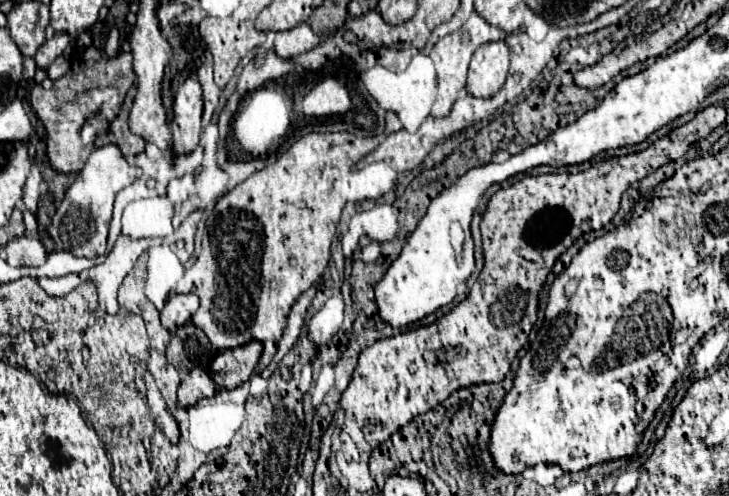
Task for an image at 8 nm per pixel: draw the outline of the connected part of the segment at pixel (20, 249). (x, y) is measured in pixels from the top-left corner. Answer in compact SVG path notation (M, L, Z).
M14 238L6 244L8 264L10 266L42 266L46 262L46 250L40 240L34 238Z

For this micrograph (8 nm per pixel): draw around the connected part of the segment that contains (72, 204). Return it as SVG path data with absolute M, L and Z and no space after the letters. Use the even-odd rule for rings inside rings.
M108 144L90 154L84 168L78 172L74 184L68 188L62 204L58 206L48 228L58 250L66 250L78 258L96 258L106 250L108 224L112 218L112 204L116 192L130 186L140 176L140 170L130 166L118 146Z

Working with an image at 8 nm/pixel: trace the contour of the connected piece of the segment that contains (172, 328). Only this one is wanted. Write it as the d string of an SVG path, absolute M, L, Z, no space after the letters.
M176 294L176 296L172 296L166 302L164 310L160 312L162 326L170 334L174 334L182 324L186 324L194 316L198 306L200 306L198 304L198 296L194 296L194 294Z

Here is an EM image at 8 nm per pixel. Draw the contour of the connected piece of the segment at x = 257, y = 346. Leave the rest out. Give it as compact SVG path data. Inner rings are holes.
M256 340L238 348L222 350L210 364L210 376L222 388L238 388L252 376L260 356L262 344Z

